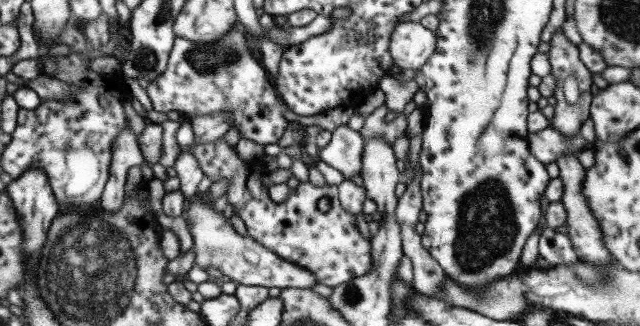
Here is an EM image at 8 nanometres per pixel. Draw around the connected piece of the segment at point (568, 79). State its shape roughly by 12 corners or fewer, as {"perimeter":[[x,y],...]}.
{"perimeter":[[559,28],[549,61],[557,78],[551,126],[577,137],[590,119],[592,73]]}

